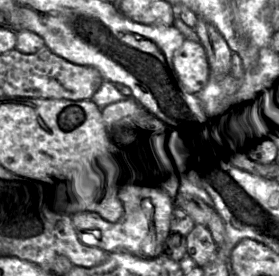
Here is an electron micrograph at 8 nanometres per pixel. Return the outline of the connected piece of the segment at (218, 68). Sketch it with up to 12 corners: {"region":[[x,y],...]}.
{"region":[[198,19],[195,31],[211,76],[231,72],[233,52],[214,25]]}

